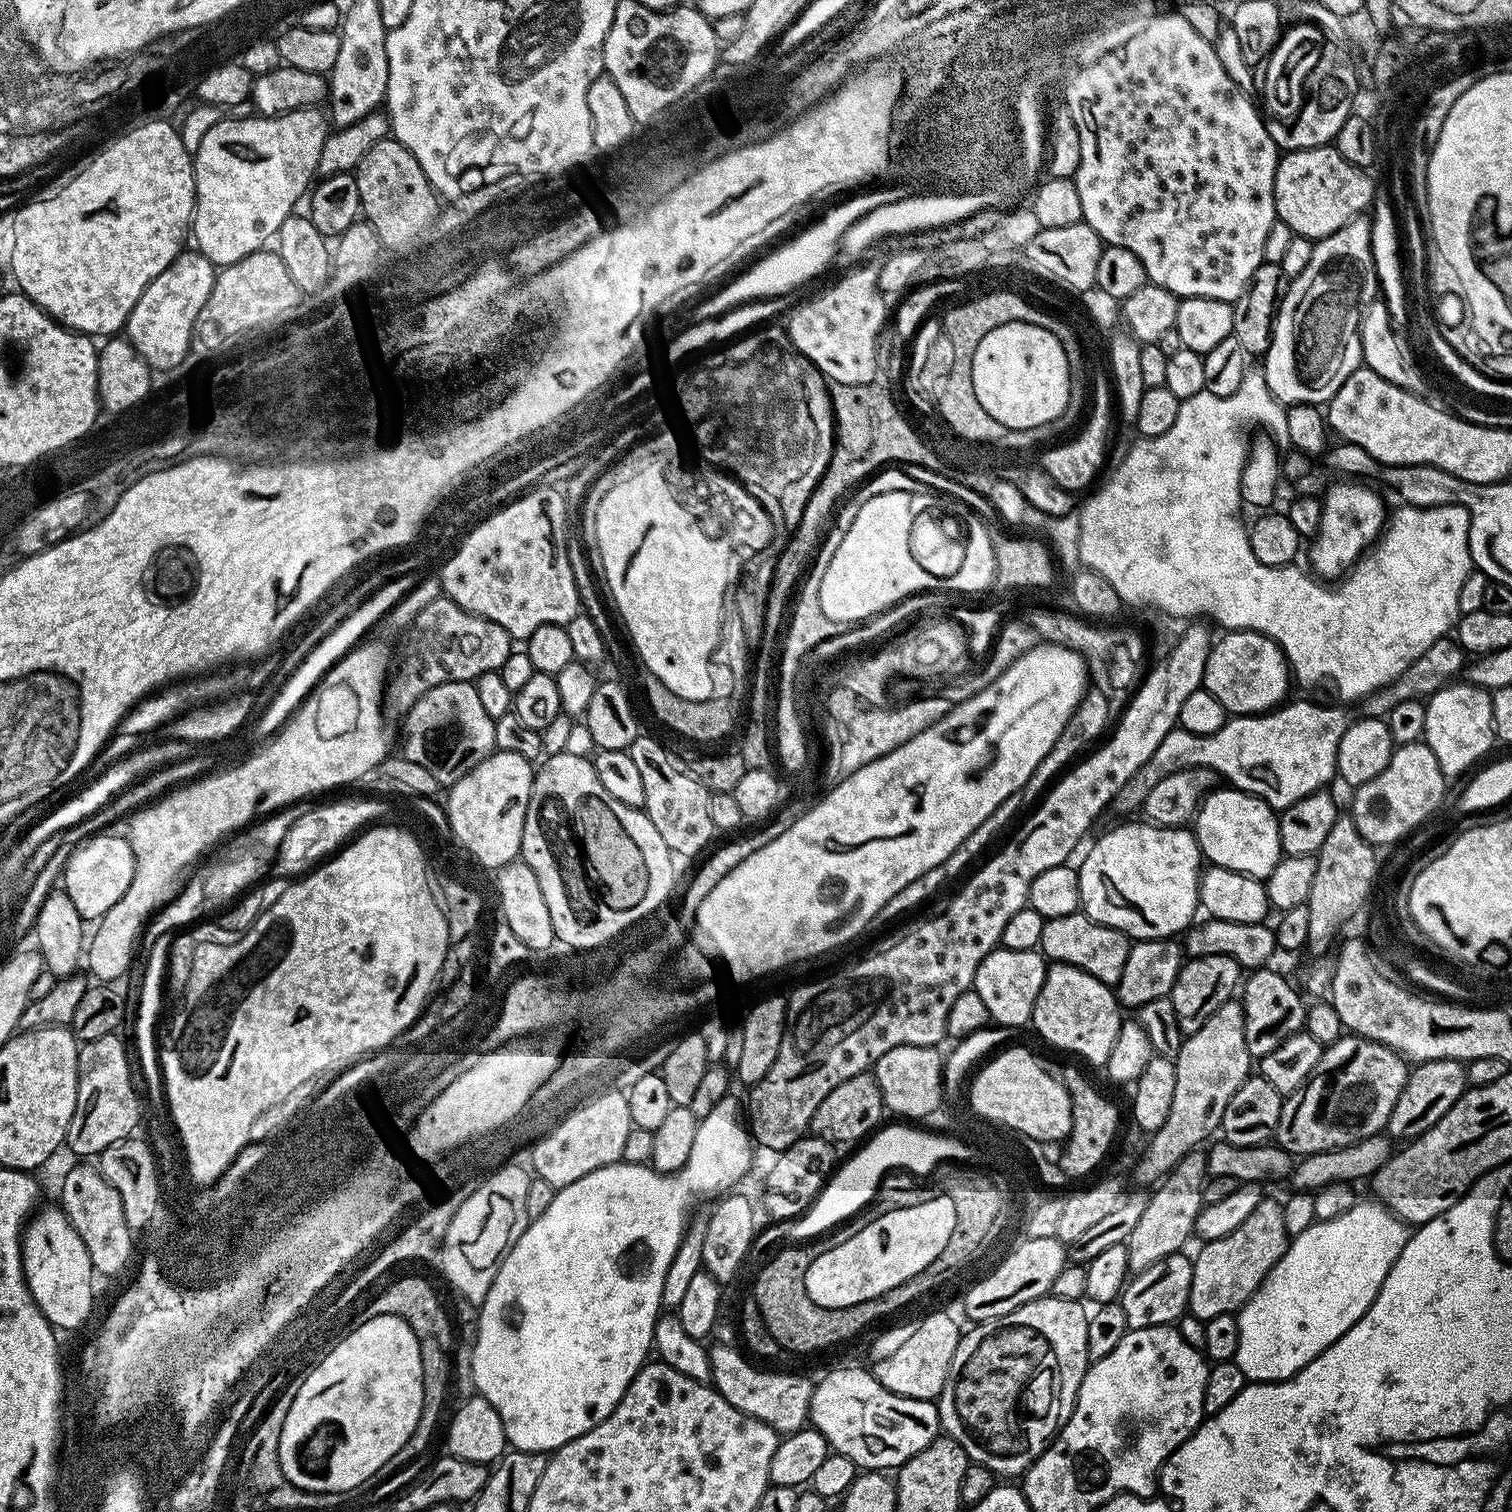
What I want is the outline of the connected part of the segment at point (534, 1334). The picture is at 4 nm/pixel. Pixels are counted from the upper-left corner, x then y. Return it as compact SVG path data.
M732 1094L725 1096L722 1102L718 1102L718 1106L714 1106L714 1110L710 1110L710 1114L702 1117L698 1130L694 1134L694 1146L690 1150L690 1158L686 1158L684 1167L676 1172L657 1172L648 1164L617 1162L610 1166L602 1166L586 1174L586 1178L578 1178L578 1182L570 1182L570 1186L559 1189L554 1202L550 1202L546 1214L542 1214L542 1218L531 1221L524 1229L524 1233L505 1252L504 1259L500 1261L498 1274L492 1279L492 1285L484 1303L478 1308L478 1323L475 1325L474 1333L476 1345L472 1348L472 1380L476 1383L475 1391L483 1396L486 1402L490 1402L494 1410L498 1410L498 1418L502 1418L504 1427L504 1439L513 1449L521 1448L531 1452L551 1454L566 1442L586 1434L612 1413L614 1406L618 1406L622 1394L626 1394L630 1382L644 1367L654 1348L652 1335L656 1317L662 1312L660 1299L666 1270L670 1270L670 1262L674 1262L674 1254L684 1241L686 1229L689 1227L687 1226L688 1215L691 1214L692 1207L702 1203L703 1200L710 1199L711 1196L719 1197L721 1194L731 1193L735 1189L732 1187L752 1168L754 1141L742 1119L741 1101L739 1104L734 1096Z

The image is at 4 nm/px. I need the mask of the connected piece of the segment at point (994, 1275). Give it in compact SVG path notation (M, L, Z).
M1055 1236L1048 1238L1021 1239L1021 1244L993 1270L984 1276L964 1296L964 1308L972 1322L993 1320L1018 1310L1031 1300L1051 1293L1052 1283L1063 1271L1066 1263L1066 1248Z

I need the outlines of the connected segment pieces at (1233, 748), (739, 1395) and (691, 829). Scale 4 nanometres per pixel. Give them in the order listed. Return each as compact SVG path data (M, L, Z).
M1296 700L1259 715L1233 715L1225 719L1222 730L1205 736L1174 727L1149 760L1115 794L1111 811L1132 812L1135 808L1137 811L1146 794L1150 794L1162 778L1187 768L1209 768L1217 777L1224 779L1225 776L1231 787L1262 798L1271 808L1289 808L1294 802L1328 786L1332 776L1334 780L1338 742L1342 742L1342 734L1346 734L1349 723L1350 715L1344 708L1327 708L1324 704Z
M716 1344L708 1348L712 1371L710 1380L722 1398L726 1398L730 1406L742 1410L747 1416L766 1422L766 1426L770 1426L777 1434L796 1432L805 1427L809 1423L813 1381L808 1381L804 1376L795 1376L792 1372L763 1372L762 1369L755 1368L751 1364L753 1361L737 1348L731 1348L728 1344Z
M641 734L628 749L630 758L634 758L642 777L642 786L646 789L646 802L643 811L647 812L650 822L654 822L662 842L677 857L696 856L714 837L710 822L710 806L706 791L683 767L672 761L672 756L652 736Z

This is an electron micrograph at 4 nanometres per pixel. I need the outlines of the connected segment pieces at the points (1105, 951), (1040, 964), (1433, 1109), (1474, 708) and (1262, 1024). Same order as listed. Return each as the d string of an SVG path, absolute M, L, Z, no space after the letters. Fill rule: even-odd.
M1083 911L1066 918L1045 920L1039 947L1049 961L1074 966L1109 986L1114 986L1122 978L1122 970L1126 970L1126 958L1131 949L1130 938L1125 932L1094 922Z
M998 946L978 966L974 990L986 1005L989 1017L1008 1028L1020 1028L1032 1019L1034 1002L1042 990L1049 961L1036 950L1010 950Z
M1426 1060L1417 1063L1409 1071L1406 1086L1402 1086L1402 1094L1398 1094L1398 1102L1394 1102L1394 1110L1388 1119L1387 1135L1399 1142L1421 1136L1444 1117L1446 1110L1458 1102L1468 1087L1467 1071L1459 1060Z
M1453 682L1439 688L1426 701L1426 730L1422 740L1434 750L1434 758L1438 758L1445 777L1462 775L1494 745L1492 692L1467 682Z
M1272 966L1257 968L1252 976L1243 981L1242 1003L1244 1005L1244 1021L1246 1022L1246 1046L1253 1058L1270 1054L1270 1050L1278 1050L1282 1042L1295 1032L1305 1027L1305 997L1296 993L1296 988L1280 972L1275 972ZM1304 999L1304 1000L1303 1000Z

